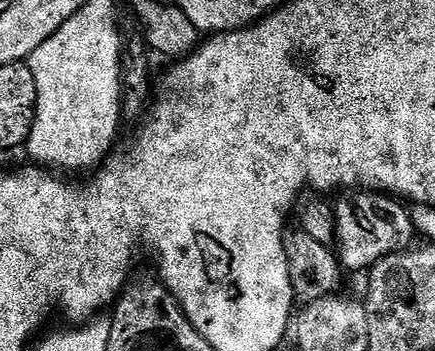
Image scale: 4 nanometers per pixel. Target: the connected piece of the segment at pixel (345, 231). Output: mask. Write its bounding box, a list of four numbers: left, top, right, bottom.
[334,189,416,271]

